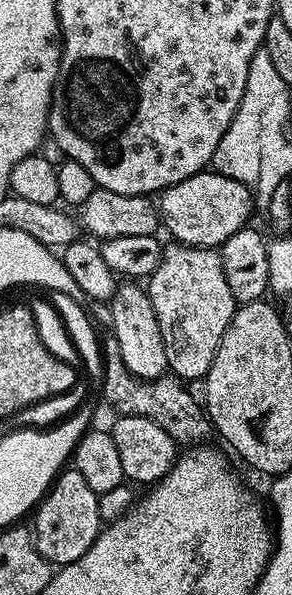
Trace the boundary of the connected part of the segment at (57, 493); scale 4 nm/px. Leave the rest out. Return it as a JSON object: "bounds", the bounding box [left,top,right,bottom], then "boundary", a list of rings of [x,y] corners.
{"bounds":[34,469,102,568],"boundary":[[[74,469],[61,470],[35,508],[35,515],[34,538],[38,553],[46,562],[57,568],[78,561],[78,557],[82,557],[82,553],[86,553],[86,549],[94,545],[102,530],[98,497],[90,489],[90,485],[86,485],[82,473]]]}

